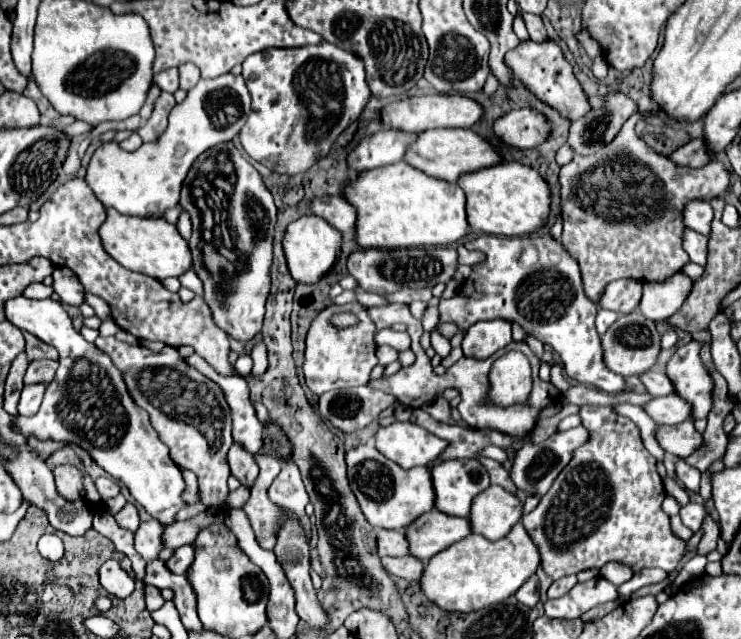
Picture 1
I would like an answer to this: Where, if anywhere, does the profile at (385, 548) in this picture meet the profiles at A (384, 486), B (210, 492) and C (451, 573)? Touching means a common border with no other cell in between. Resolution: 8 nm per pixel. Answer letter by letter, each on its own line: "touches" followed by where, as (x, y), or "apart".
A: touches (390, 529)
B: apart
C: apart

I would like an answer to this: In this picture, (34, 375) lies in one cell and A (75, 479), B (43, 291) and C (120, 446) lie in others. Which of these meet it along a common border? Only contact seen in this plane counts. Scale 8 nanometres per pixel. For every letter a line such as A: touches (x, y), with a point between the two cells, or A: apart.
A: apart
B: apart
C: touches (54, 375)

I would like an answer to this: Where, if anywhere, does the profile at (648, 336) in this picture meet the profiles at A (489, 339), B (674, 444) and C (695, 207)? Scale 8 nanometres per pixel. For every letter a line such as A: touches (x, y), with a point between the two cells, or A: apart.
A: apart
B: apart
C: apart

